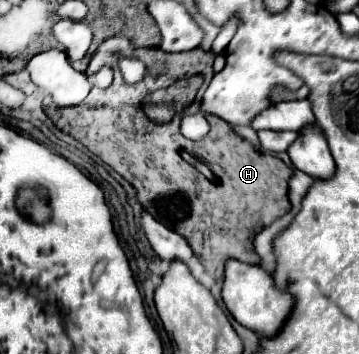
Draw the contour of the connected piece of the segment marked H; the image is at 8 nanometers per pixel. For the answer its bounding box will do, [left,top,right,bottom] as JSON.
[46,48,292,280]

